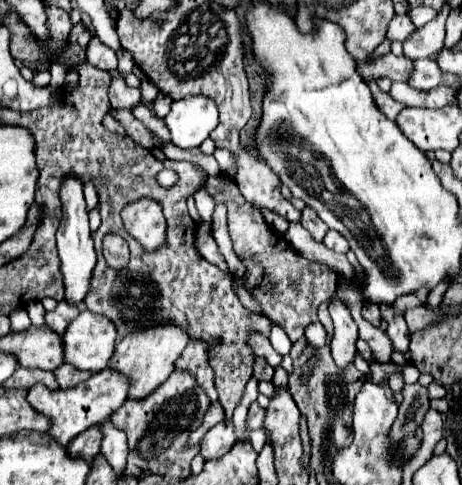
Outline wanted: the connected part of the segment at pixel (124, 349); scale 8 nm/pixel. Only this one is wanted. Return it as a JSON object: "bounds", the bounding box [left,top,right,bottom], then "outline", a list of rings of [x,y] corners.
{"bounds":[109,324,189,400],"outline":[[[165,324],[165,326],[153,326],[143,332],[127,334],[113,352],[113,358],[109,360],[109,368],[117,368],[125,378],[129,378],[129,394],[127,400],[137,400],[149,396],[157,386],[161,386],[169,374],[175,370],[175,360],[181,356],[183,348],[187,346],[189,336],[185,330],[177,324]]]}

